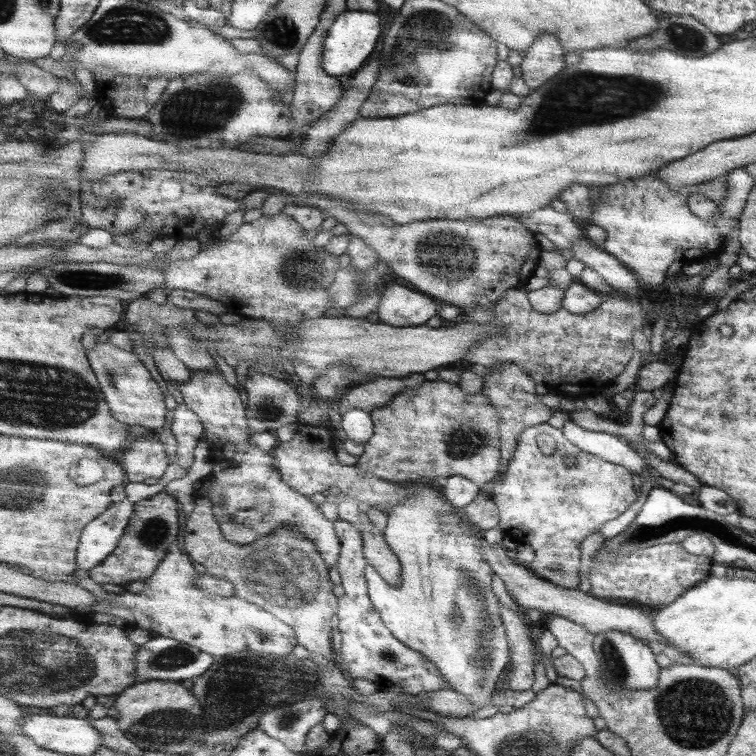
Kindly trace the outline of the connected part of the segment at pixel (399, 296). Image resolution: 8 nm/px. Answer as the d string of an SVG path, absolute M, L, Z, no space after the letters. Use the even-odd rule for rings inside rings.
M393 284L383 292L377 312L383 324L415 328L425 326L425 322L429 322L441 310L433 296L421 294L419 290L409 290L401 284Z

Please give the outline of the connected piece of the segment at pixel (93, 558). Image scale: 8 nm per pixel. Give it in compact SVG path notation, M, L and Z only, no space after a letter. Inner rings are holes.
M123 500L113 504L101 518L93 520L83 532L79 554L77 554L77 570L79 574L89 574L95 566L105 562L109 554L115 552L129 522L133 518L135 506L131 500Z

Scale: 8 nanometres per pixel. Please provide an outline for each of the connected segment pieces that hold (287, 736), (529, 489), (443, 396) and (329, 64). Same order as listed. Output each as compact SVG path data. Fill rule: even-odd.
M307 698L303 704L283 704L261 718L261 730L281 740L289 750L301 754L307 746L307 734L329 714L321 698Z
M539 424L539 426L525 428L517 436L517 446L509 460L507 472L505 472L501 484L495 486L491 500L497 506L499 528L503 530L503 534L511 536L517 542L517 546L527 544L535 550L535 558L531 564L527 564L527 568L533 570L533 574L537 574L537 578L543 578L545 582L557 584L561 588L577 588L577 584L579 584L577 572L581 570L581 554L579 554L577 546L591 532L597 532L605 522L619 518L637 500L631 476L633 474L629 474L625 468L621 468L617 464L607 464L603 460L597 460L595 456L579 452L573 444L569 444L563 438L561 430L551 428L547 424ZM539 434L549 434L555 440L553 454L549 454L549 456L541 454L541 450L537 448ZM563 456L571 456L575 462L571 466L567 466L567 464L563 464Z
M429 380L421 386L413 386L397 394L383 408L371 412L375 422L373 438L365 444L365 452L359 458L357 470L365 474L375 474L393 484L415 484L415 482L445 482L451 476L465 476L479 484L489 484L493 476L497 476L501 468L501 452L497 440L497 412L489 404L489 400L475 392L475 396L467 396L467 392L449 382Z
M345 12L345 16L341 16L337 20L337 24L331 28L329 38L325 40L325 70L331 76L347 76L353 74L361 68L365 68L367 60L371 58L373 50L377 48L377 44L381 44L381 34L383 34L383 24L379 14L373 12Z

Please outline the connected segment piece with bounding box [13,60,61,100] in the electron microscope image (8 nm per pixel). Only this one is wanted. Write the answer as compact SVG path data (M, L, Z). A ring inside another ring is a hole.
M15 60L13 66L17 76L19 76L19 82L29 90L29 94L33 98L39 98L39 100L49 100L57 90L59 90L59 84L61 80L57 76L53 76L51 72L39 68L37 64L29 62L29 60Z

